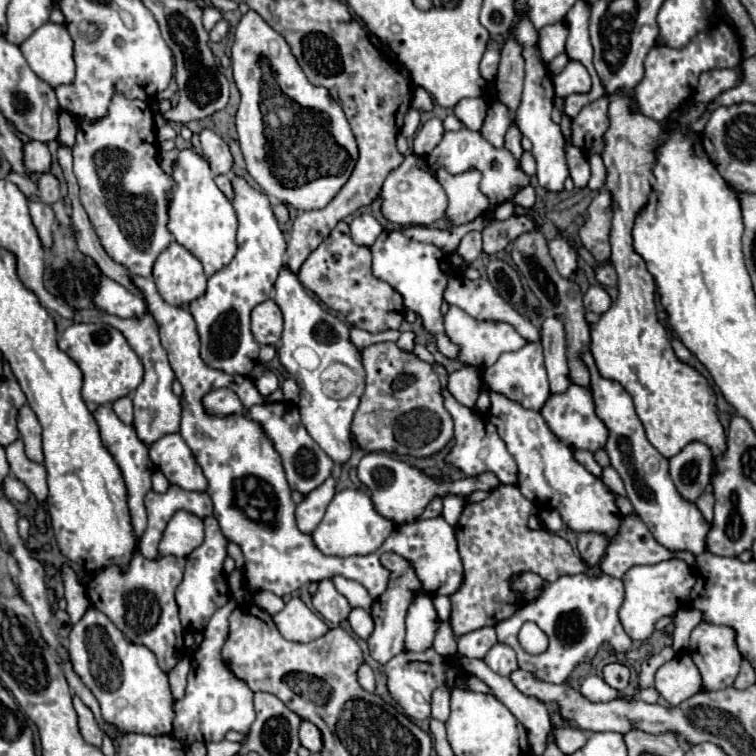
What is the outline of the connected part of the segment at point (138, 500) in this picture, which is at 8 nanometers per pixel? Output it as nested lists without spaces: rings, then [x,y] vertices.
[[[99,406],[93,412],[93,418],[97,420],[99,428],[101,428],[101,440],[105,444],[105,448],[111,452],[111,456],[115,458],[115,462],[119,464],[123,478],[125,478],[125,486],[127,486],[127,502],[129,502],[129,512],[131,512],[131,522],[135,528],[135,534],[141,536],[145,526],[147,526],[147,512],[145,512],[145,494],[151,490],[151,474],[155,470],[153,462],[149,460],[149,446],[139,440],[137,432],[133,426],[125,424],[119,420],[119,416],[113,412],[111,406]]]

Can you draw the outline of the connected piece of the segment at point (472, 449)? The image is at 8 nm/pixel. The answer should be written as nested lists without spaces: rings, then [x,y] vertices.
[[[443,388],[443,400],[447,412],[453,416],[455,422],[455,446],[447,460],[461,468],[467,476],[479,476],[485,472],[493,472],[501,484],[517,484],[517,464],[513,456],[507,452],[503,440],[497,436],[495,426],[489,420],[479,420],[479,414],[463,404],[459,404],[447,388]]]

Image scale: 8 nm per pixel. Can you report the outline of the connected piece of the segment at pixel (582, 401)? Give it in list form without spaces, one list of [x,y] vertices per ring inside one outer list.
[[[571,384],[565,394],[551,394],[549,400],[545,402],[545,406],[541,408],[541,414],[547,422],[547,426],[551,428],[551,432],[555,436],[559,436],[561,442],[565,442],[567,446],[571,446],[575,450],[595,452],[599,448],[605,448],[607,438],[609,438],[609,428],[595,414],[595,406],[589,404],[589,396],[591,396],[591,392],[587,388]]]

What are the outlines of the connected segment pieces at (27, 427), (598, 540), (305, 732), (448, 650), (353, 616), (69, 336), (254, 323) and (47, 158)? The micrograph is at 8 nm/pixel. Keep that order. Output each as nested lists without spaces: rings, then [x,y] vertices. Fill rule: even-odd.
[[[23,406],[17,416],[17,426],[21,432],[21,438],[25,442],[25,454],[29,460],[43,464],[43,450],[41,450],[41,426],[37,422],[37,416],[29,406]]]
[[[583,532],[583,534],[579,534],[577,550],[589,566],[595,566],[603,558],[607,542],[609,542],[609,538],[601,532]]]
[[[301,722],[299,730],[299,740],[309,752],[321,752],[321,732],[315,724],[311,722]]]
[[[441,622],[441,628],[437,630],[433,648],[435,648],[439,654],[449,656],[449,658],[453,658],[453,656],[457,654],[457,640],[455,640],[455,636],[453,636],[453,630],[451,630],[451,624],[449,624],[449,622]]]
[[[353,608],[351,610],[349,624],[351,624],[353,632],[363,640],[367,640],[373,634],[373,618],[363,608]]]
[[[71,324],[59,338],[59,348],[81,368],[83,372],[83,400],[93,402],[93,404],[111,404],[117,398],[129,396],[143,380],[143,364],[139,356],[133,352],[133,348],[127,344],[125,336],[109,326],[109,324]]]
[[[265,300],[255,310],[251,312],[251,332],[253,338],[265,346],[277,346],[281,340],[281,330],[283,330],[283,316],[279,306],[273,300]]]
[[[27,142],[23,160],[25,160],[27,170],[39,172],[39,174],[47,172],[49,166],[51,166],[51,154],[47,150],[47,144],[43,144],[43,142]]]

